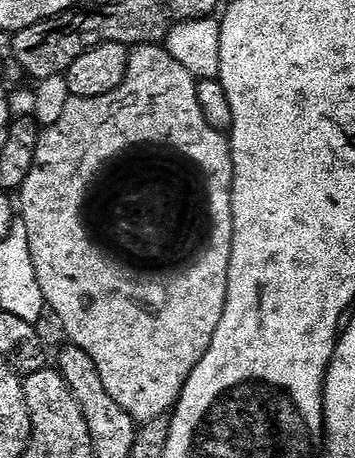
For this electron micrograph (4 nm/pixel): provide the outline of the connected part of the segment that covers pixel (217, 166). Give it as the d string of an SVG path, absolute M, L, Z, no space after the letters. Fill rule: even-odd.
M153 44L151 46L135 47L128 55L128 71L126 72L126 80L122 80L122 84L114 92L110 92L106 96L94 96L93 98L73 98L71 97L65 104L65 112L59 117L58 122L53 126L47 127L41 133L40 143L38 144L38 152L34 160L34 168L30 172L30 176L26 176L24 185L18 191L18 210L22 215L22 221L26 224L26 232L28 233L28 243L30 244L30 256L34 260L34 272L38 276L38 284L42 288L42 296L44 297L47 309L56 313L58 321L64 325L64 330L68 333L67 341L71 345L82 348L90 356L90 360L94 360L94 364L98 368L98 376L102 376L102 384L106 384L106 392L114 399L116 403L125 410L137 424L143 424L154 420L155 418L163 418L175 407L176 401L180 398L180 390L184 386L184 381L190 376L190 372L194 372L194 368L198 364L198 360L202 360L202 356L206 356L206 348L210 348L210 344L214 340L214 332L218 332L218 320L222 320L222 312L226 308L226 292L229 286L229 266L230 252L233 250L233 204L232 204L232 186L233 186L233 156L232 147L229 137L218 132L213 126L208 123L206 114L200 102L200 94L196 91L198 86L197 79L192 77L190 72L186 72L186 68L182 68L182 64L178 64L178 60L174 60L174 56L170 56L170 52L164 49L163 45ZM133 142L168 142L174 148L178 148L178 152L184 154L184 159L188 160L194 166L186 166L184 172L184 180L186 186L192 186L192 190L184 190L186 194L182 196L182 202L186 198L186 204L176 204L176 208L180 210L186 208L186 226L180 232L182 238L192 238L192 248L190 250L198 250L198 254L194 254L194 258L190 258L188 266L176 270L174 274L169 274L164 279L141 279L140 281L128 281L124 272L117 271L107 263L100 259L99 254L92 250L92 246L88 244L85 238L84 230L80 229L80 222L77 222L77 207L80 206L80 197L84 192L84 185L89 180L89 175L96 170L100 162L104 158L108 158L109 154L114 154L115 150L120 150L123 146L128 146L128 143Z

